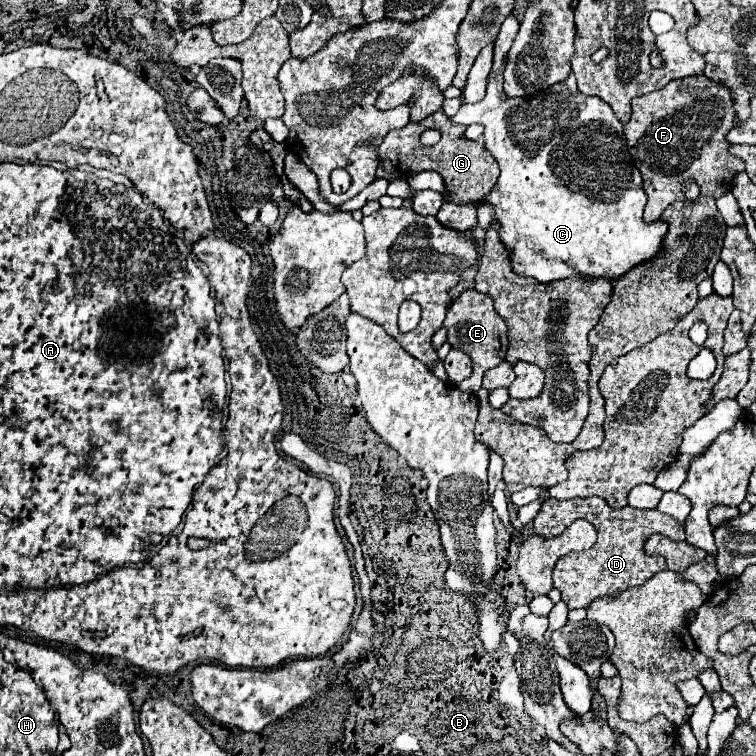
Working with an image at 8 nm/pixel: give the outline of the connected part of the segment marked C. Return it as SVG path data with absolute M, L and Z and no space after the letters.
M514 13L508 15L500 27L496 43L486 45L478 53L468 73L468 83L462 95L466 103L474 105L466 103L462 105L462 99L446 99L442 105L444 113L451 117L453 123L465 126L469 123L484 125L484 139L486 139L484 145L500 165L498 183L484 197L484 201L488 201L496 211L494 221L500 223L500 241L502 241L502 229L506 237L518 241L518 243L504 243L512 253L512 269L518 275L534 277L540 283L550 283L574 275L616 279L626 271L630 271L634 265L656 257L668 227L664 221L656 221L650 225L642 221L644 203L648 199L642 189L640 171L634 167L634 161L628 153L628 145L624 139L624 123L616 119L614 111L600 97L582 95L576 87L574 75L570 75L562 83L552 85L548 91L536 93L532 97L512 99L502 93L504 59L508 49L512 47L518 27L520 23L516 15Z

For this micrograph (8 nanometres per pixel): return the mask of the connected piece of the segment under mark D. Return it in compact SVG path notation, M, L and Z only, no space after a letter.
M600 497L566 499L566 501L546 499L542 503L540 513L534 519L534 533L542 537L556 537L556 535L562 535L562 531L566 531L566 527L576 519L590 521L598 531L598 541L588 551L582 551L582 553L574 551L574 553L568 553L566 557L560 557L554 567L554 587L562 591L562 601L570 609L588 607L594 599L618 595L620 591L626 591L628 587L638 587L640 583L650 579L654 573L666 569L666 563L668 563L668 569L682 573L690 565L702 561L708 555L706 551L700 551L698 547L692 547L690 543L686 543L684 527L676 519L660 513L658 509L636 509L630 505L622 509L612 509Z

